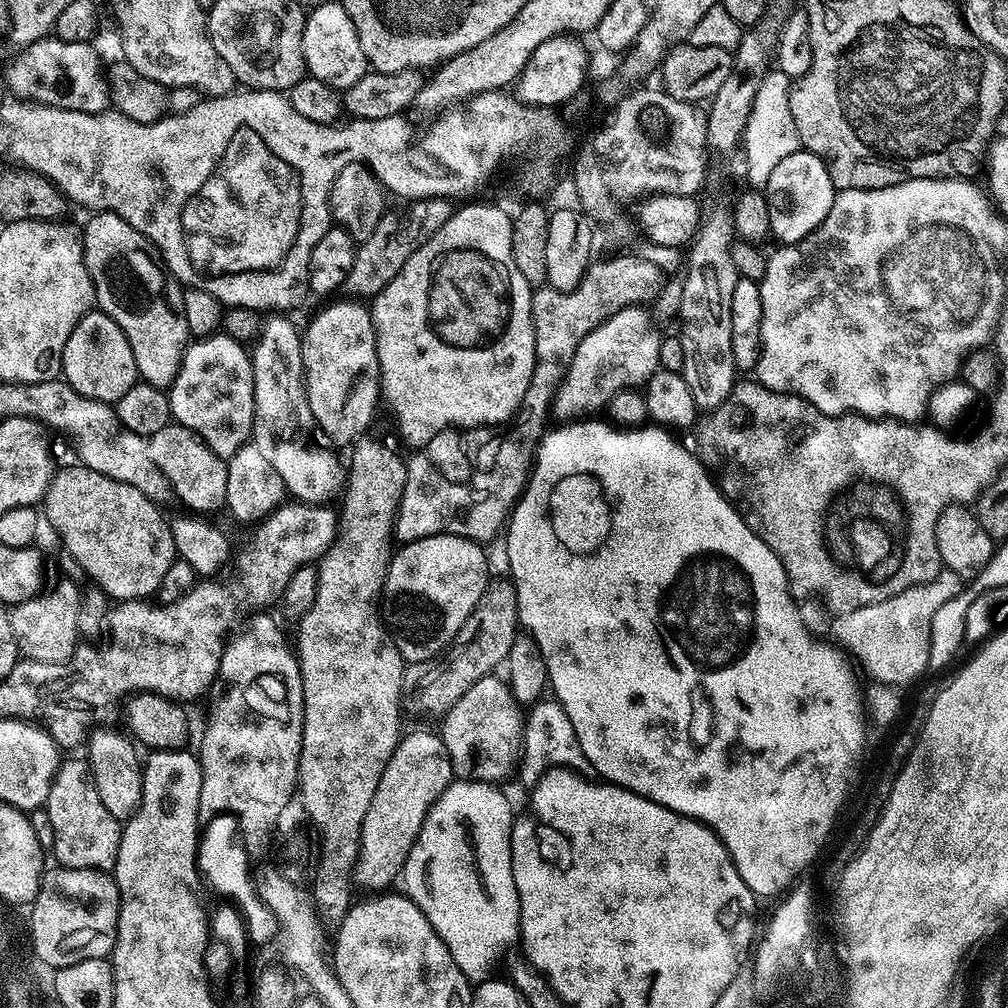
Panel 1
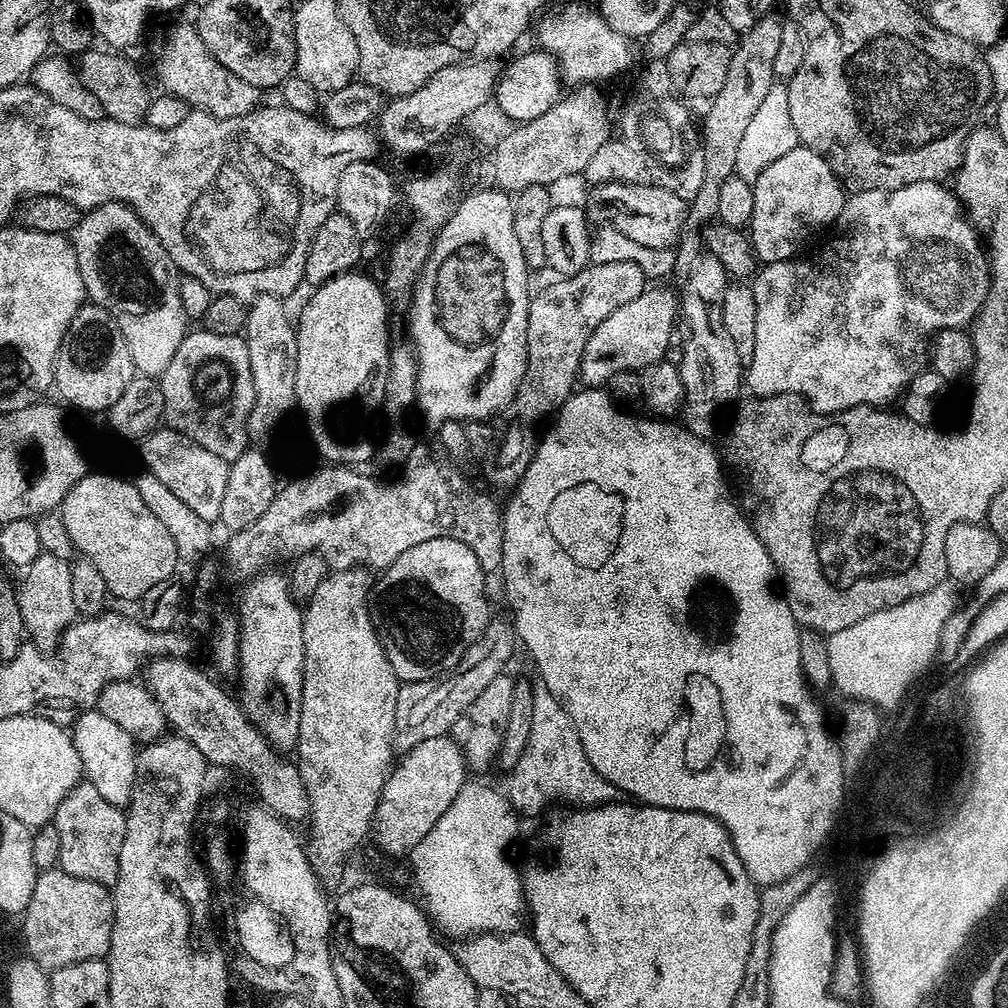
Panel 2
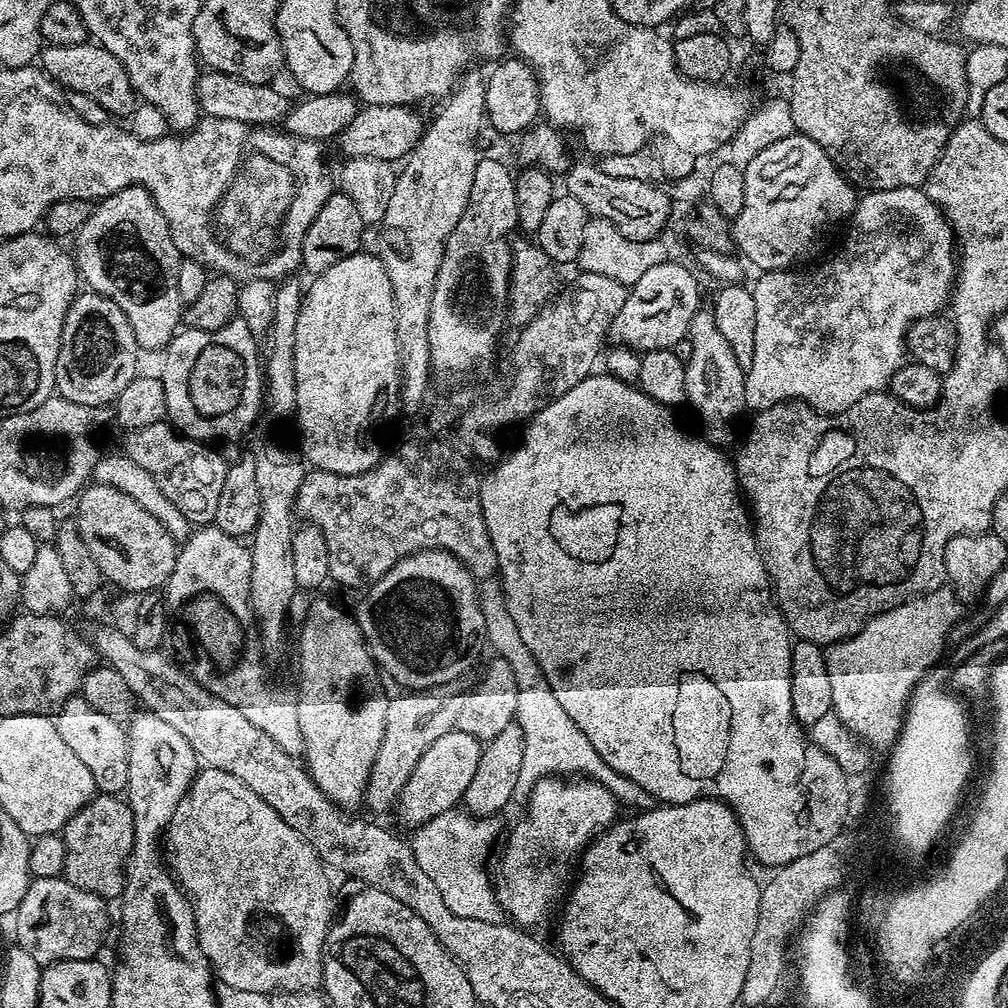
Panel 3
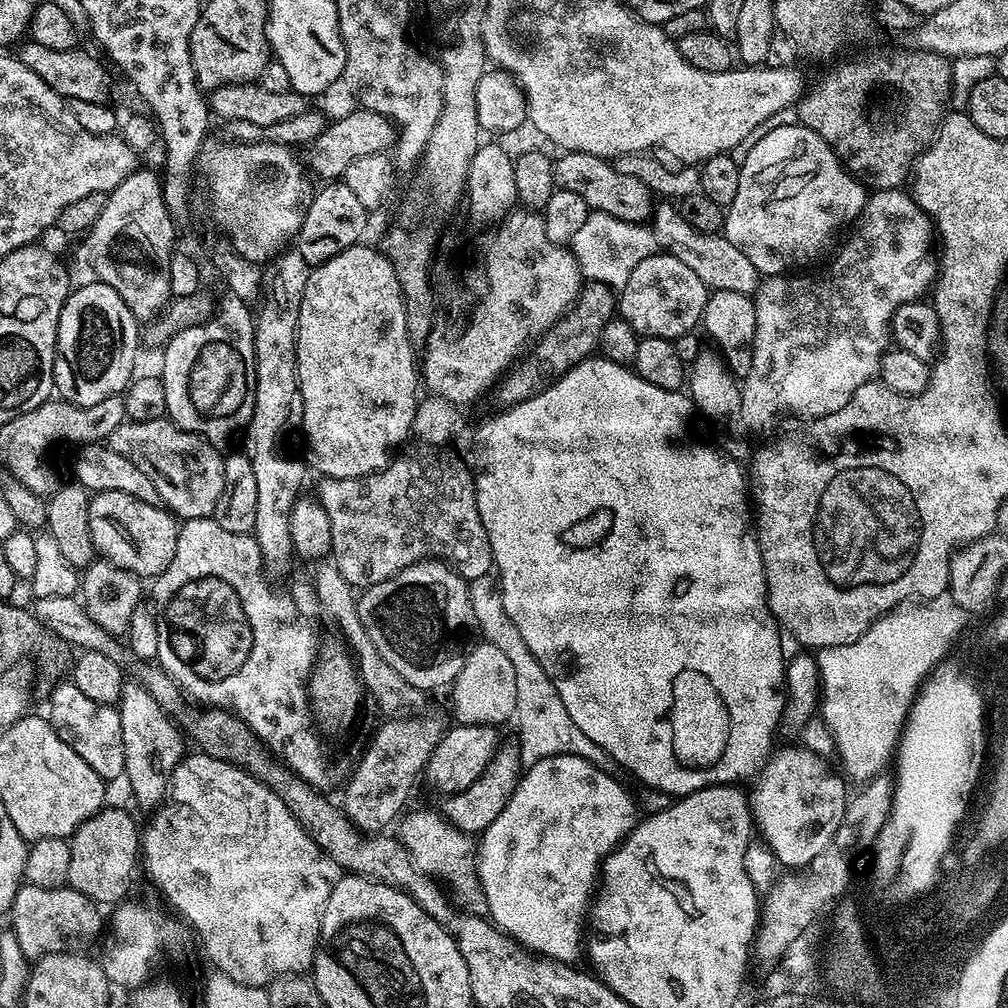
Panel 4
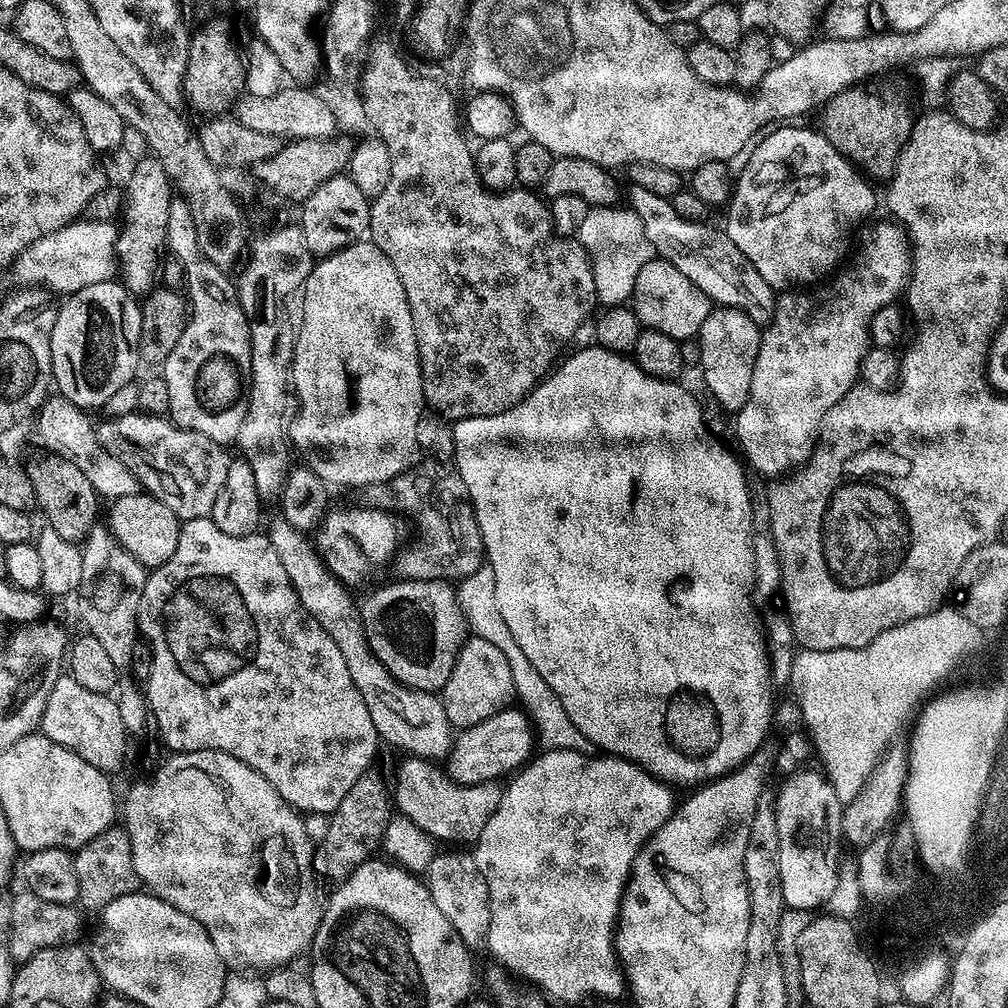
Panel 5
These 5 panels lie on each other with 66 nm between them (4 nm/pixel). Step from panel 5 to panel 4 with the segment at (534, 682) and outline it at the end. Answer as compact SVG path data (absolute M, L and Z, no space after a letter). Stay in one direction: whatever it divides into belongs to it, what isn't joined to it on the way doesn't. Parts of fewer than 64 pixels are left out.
M488 573L469 583L471 590L471 606L474 610L476 626L487 644L497 646L510 661L514 668L514 680L517 687L515 694L515 717L520 728L520 742L518 749L523 767L529 768L548 757L576 756L586 758L592 765L605 769L609 765L608 755L596 742L586 738L582 730L578 730L573 718L566 711L561 696L554 688L549 675L530 648L518 633L513 620L506 613L505 602L502 600L499 577L495 573Z

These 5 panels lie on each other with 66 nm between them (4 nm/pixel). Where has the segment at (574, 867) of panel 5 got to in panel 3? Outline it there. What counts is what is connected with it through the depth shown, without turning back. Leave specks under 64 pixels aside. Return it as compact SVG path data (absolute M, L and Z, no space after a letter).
M579 775L577 778L559 778L559 777L548 777L545 780L538 781L535 788L533 788L533 792L527 800L526 809L528 809L528 820L520 820L516 825L512 828L512 833L507 836L503 841L504 849L500 852L500 865L495 865L494 868L494 887L499 895L500 902L505 913L508 912L512 917L510 917L511 923L513 925L519 926L525 930L536 930L536 927L539 924L544 924L548 919L552 916L552 907L559 905L561 903L562 897L566 892L566 884L564 888L564 867L567 866L568 860L575 861L577 857L583 853L584 849L588 847L589 844L592 843L593 840L596 839L597 836L600 835L601 832L604 831L605 828L610 827L612 824L615 824L618 819L618 803L614 794L610 792L604 785L600 785L598 781L594 781L589 779L585 775Z

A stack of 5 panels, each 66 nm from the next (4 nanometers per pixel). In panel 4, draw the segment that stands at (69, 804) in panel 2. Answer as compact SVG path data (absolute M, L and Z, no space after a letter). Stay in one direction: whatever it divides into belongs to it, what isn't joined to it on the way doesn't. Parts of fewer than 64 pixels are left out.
M105 806L78 828L70 843L70 874L67 887L86 894L98 906L116 906L125 899L132 888L132 879L138 872L141 829L136 820L124 808Z

